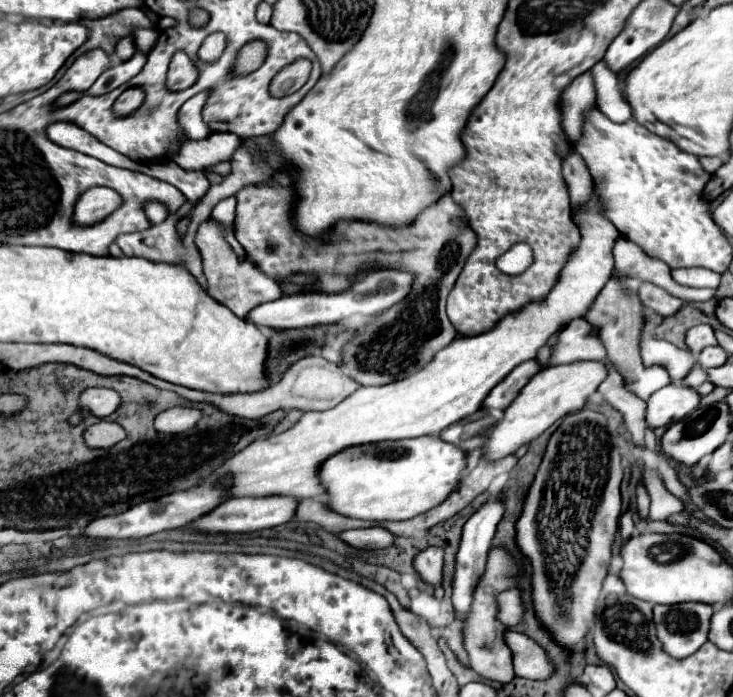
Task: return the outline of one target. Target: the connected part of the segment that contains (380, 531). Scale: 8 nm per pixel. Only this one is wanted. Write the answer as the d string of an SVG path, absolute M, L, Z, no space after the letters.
M365 528L365 530L347 530L339 534L341 540L345 540L347 544L355 546L355 548L367 548L367 550L375 550L375 548L387 548L393 544L393 534L389 534L389 530L385 528Z

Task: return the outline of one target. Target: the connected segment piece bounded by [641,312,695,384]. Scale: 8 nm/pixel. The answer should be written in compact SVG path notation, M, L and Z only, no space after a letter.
M649 312L645 316L645 330L641 336L641 358L645 366L653 366L653 364L661 364L665 366L665 370L671 376L673 384L681 384L685 380L685 376L691 372L695 358L689 350L681 350L677 346L673 346L671 342L665 340L655 340L653 336L649 336L653 332L653 320L661 320L661 316L657 316L655 312Z

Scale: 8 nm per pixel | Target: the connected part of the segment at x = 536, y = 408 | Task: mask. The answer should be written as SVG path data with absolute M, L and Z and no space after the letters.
M579 360L563 366L547 366L545 370L537 372L531 378L531 382L521 390L521 394L513 400L513 404L505 410L505 418L499 420L487 432L487 440L483 448L485 458L493 460L493 458L503 458L507 454L513 454L521 444L527 444L539 434L543 434L559 418L581 410L587 398L607 378L607 374L609 368L603 360Z

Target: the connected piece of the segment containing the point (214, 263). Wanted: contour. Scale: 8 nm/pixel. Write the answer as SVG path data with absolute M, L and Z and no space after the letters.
M207 220L199 226L199 232L197 232L197 248L203 256L203 270L205 270L205 276L207 276L207 282L209 282L209 288L207 292L221 304L229 306L229 310L233 314L237 314L239 318L247 318L249 310L253 310L259 302L269 302L269 300L277 300L281 298L281 290L279 286L275 284L275 280L267 278L261 270L257 270L251 262L243 260L239 262L233 254L233 250L229 248L229 244L223 240L223 234L221 234L221 226Z

